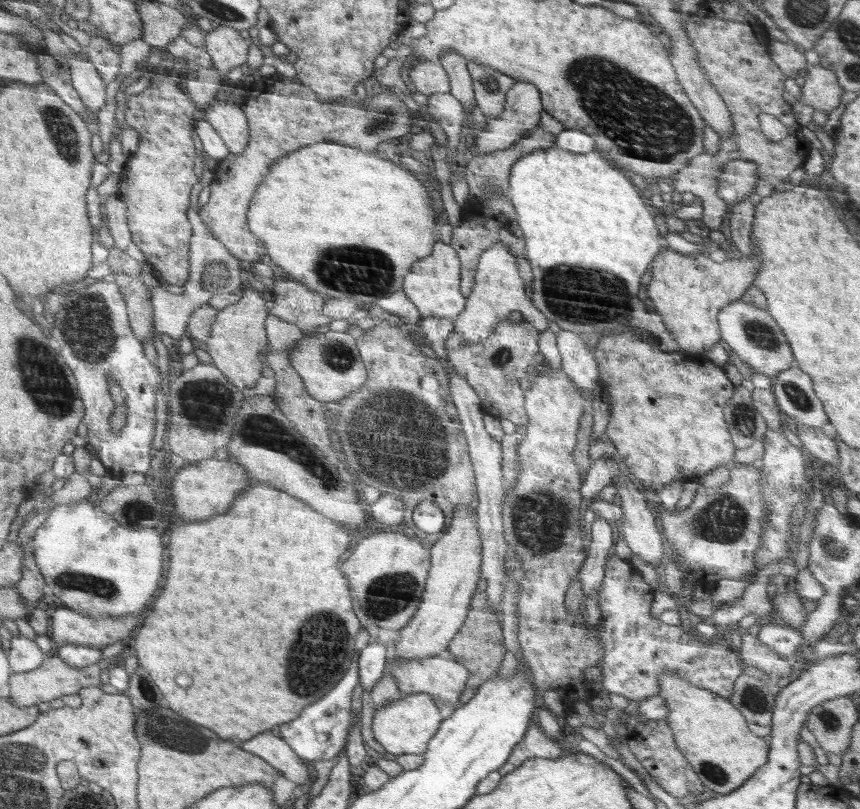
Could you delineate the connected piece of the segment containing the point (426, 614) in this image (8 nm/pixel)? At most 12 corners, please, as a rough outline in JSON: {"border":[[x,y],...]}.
{"border":[[458,506],[429,549],[432,570],[389,656],[446,654],[468,618],[483,546]]}

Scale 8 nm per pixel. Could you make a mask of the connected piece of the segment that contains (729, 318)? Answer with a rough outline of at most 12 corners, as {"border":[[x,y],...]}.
{"border":[[738,299],[722,309],[721,340],[774,379],[796,363],[767,310]]}

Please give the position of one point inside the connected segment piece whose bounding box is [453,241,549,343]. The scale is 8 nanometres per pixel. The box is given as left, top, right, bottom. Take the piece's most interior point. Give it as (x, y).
(498, 290)

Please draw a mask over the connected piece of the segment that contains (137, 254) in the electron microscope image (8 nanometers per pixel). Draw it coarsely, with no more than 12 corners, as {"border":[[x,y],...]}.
{"border":[[119,194],[109,196],[107,224],[117,246],[148,263],[129,225],[129,206]]}

